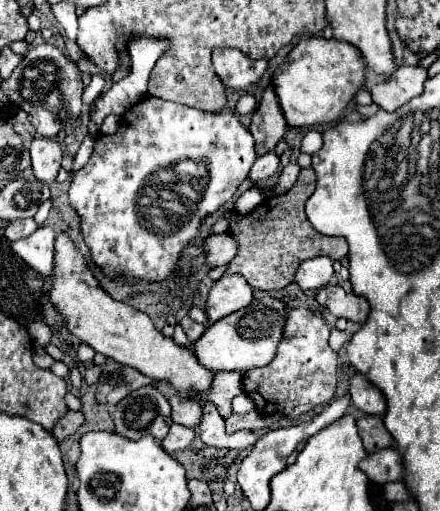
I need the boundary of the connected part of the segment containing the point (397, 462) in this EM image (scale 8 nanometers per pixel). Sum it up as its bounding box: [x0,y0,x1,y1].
[360,448,404,484]

